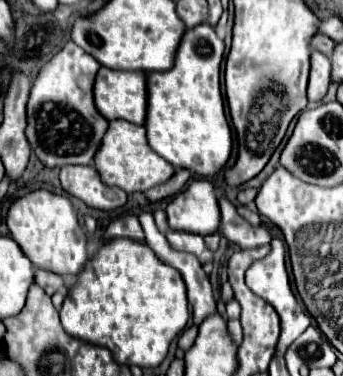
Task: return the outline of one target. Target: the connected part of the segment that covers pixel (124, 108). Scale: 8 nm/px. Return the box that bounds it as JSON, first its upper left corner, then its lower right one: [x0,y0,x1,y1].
[94,67,146,125]

